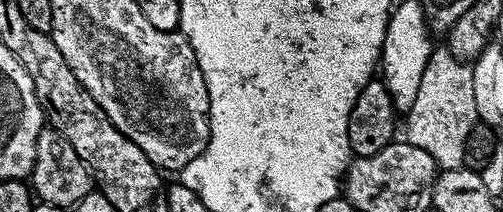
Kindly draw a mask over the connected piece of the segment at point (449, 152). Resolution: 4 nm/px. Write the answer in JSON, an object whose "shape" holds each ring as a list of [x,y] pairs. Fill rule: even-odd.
{"shape":[[[433,49],[423,71],[419,93],[407,114],[409,120],[408,142],[419,149],[427,149],[435,157],[438,168],[454,171],[464,161],[464,143],[478,122],[475,113],[475,89],[471,89],[472,66],[457,59],[448,49]]]}

